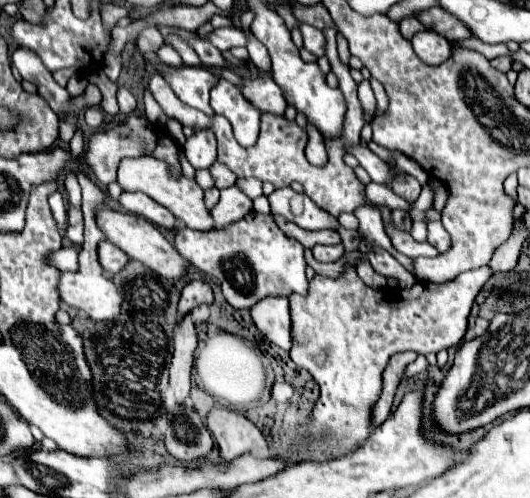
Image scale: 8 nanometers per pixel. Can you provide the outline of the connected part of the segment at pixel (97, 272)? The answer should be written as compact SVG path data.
M78 172L78 182L82 186L82 212L84 212L84 244L82 244L80 258L78 258L80 260L80 270L62 274L62 278L60 278L60 296L62 296L62 302L66 302L72 308L84 310L92 320L96 320L96 322L110 322L110 320L116 318L116 314L120 310L122 296L118 294L118 290L112 284L112 280L108 280L104 276L102 266L98 262L98 254L96 254L98 242L104 240L104 234L98 230L98 226L94 222L94 210L96 210L96 206L100 202L104 202L104 192L90 178L86 178L80 172Z

